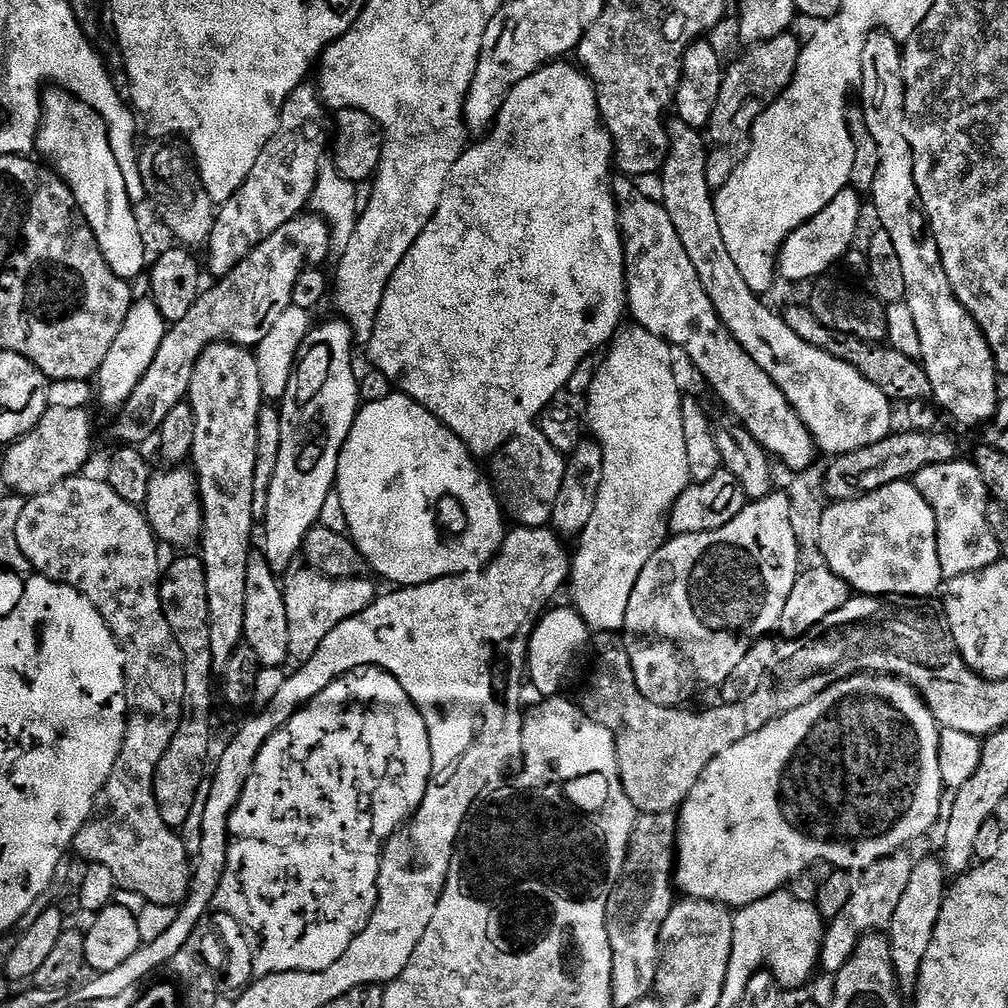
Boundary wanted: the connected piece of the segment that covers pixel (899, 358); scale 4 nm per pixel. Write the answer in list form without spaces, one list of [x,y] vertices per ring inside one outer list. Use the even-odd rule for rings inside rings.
[[[796,304],[793,308],[783,309],[782,315],[786,326],[790,326],[790,330],[794,330],[794,334],[798,334],[798,338],[802,338],[802,342],[810,342],[810,346],[838,358],[838,362],[846,362],[846,366],[854,366],[854,370],[858,370],[858,374],[862,374],[862,378],[866,378],[866,382],[878,386],[878,390],[882,390],[882,394],[886,394],[888,400],[893,402],[932,400],[930,378],[926,378],[924,365],[917,357],[898,354],[898,350],[894,350],[884,342],[871,344],[862,338],[854,338],[850,334],[830,330],[830,326],[822,326],[822,322],[818,322],[811,307],[805,305],[804,308],[802,305]]]

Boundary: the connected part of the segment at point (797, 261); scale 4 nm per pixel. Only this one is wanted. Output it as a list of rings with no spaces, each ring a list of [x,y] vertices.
[[[851,187],[843,188],[838,198],[834,198],[830,206],[826,206],[826,210],[814,214],[814,218],[810,218],[802,226],[798,226],[798,230],[790,233],[784,243],[779,245],[775,258],[779,279],[793,280],[794,283],[800,284],[803,280],[815,281],[831,273],[828,271],[853,251],[855,244],[852,243],[855,242],[856,231],[860,228],[860,200],[861,193]]]

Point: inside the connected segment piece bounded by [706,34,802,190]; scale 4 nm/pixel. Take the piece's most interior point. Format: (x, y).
(746, 92)

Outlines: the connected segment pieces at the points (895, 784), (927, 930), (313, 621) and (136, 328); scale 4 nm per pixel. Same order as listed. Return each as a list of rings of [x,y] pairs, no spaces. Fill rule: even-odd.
[[[861,674],[847,676],[837,684],[830,685],[822,694],[810,698],[806,706],[798,706],[798,710],[790,710],[777,720],[771,720],[758,734],[750,734],[750,738],[742,738],[742,742],[734,742],[730,750],[722,750],[706,766],[706,770],[698,778],[694,790],[686,797],[678,812],[678,851],[674,865],[674,884],[680,888],[685,897],[694,900],[709,900],[722,904],[729,910],[743,910],[747,904],[758,902],[770,894],[781,891],[796,876],[805,875],[811,864],[821,860],[824,864],[832,864],[833,869],[847,870],[852,874],[863,873],[865,868],[874,866],[886,856],[905,851],[915,840],[920,840],[942,816],[940,799],[946,795],[944,779],[940,773],[937,760],[940,733],[942,729],[936,723],[934,714],[924,704],[924,699],[915,688],[910,687],[899,676],[877,676]]]
[[[917,859],[912,866],[910,883],[902,893],[902,899],[898,901],[898,910],[894,910],[892,920],[887,926],[886,935],[892,955],[892,965],[896,971],[896,983],[901,993],[911,993],[920,981],[920,967],[926,958],[926,950],[930,950],[930,942],[934,938],[936,923],[944,905],[946,895],[944,876],[946,877],[946,869],[939,859]]]
[[[303,570],[287,573],[283,581],[284,601],[286,602],[286,622],[290,626],[289,657],[293,661],[303,662],[311,658],[314,650],[322,646],[326,634],[334,630],[342,622],[362,614],[378,598],[378,591],[368,578],[354,580],[335,580],[324,576],[321,572]]]
[[[151,298],[137,299],[130,314],[126,314],[126,322],[122,322],[122,330],[118,330],[118,338],[114,338],[114,346],[110,346],[110,354],[106,354],[106,362],[96,371],[94,384],[98,389],[98,404],[100,400],[102,407],[113,410],[124,407],[130,394],[134,394],[134,386],[138,386],[146,370],[150,370],[150,362],[154,362],[154,354],[158,354],[158,346],[162,346],[165,331],[166,322],[156,303]]]

